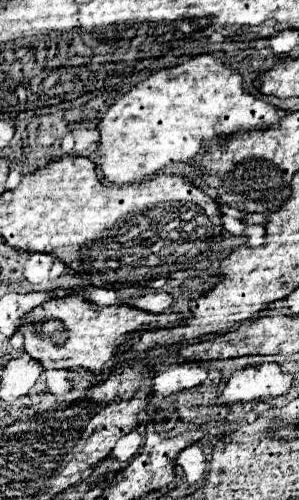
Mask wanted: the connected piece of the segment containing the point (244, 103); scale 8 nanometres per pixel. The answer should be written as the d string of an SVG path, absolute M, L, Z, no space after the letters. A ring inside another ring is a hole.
M199 54L189 60L185 60L179 66L163 68L149 78L145 78L141 84L131 88L125 96L121 96L99 120L99 154L101 154L101 170L103 176L113 184L131 184L131 182L143 182L155 174L155 170L161 170L169 166L171 162L189 162L199 154L205 142L231 134L239 128L251 130L251 128L269 128L281 120L283 112L279 112L275 106L247 94L241 88L241 76L233 72L231 68L223 66L219 60L215 60L211 54Z

